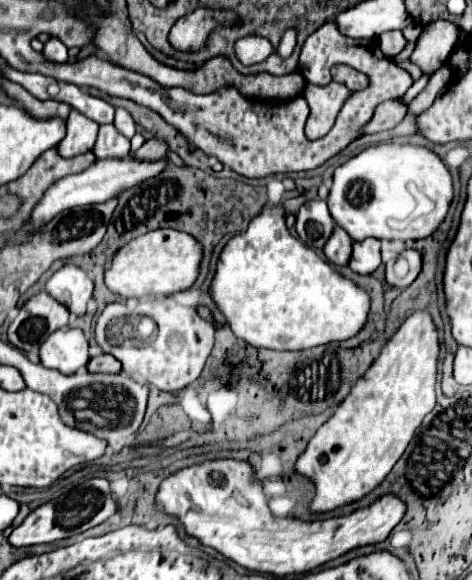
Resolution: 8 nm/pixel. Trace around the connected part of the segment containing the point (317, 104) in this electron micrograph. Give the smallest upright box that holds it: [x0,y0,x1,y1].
[303,82,351,140]

